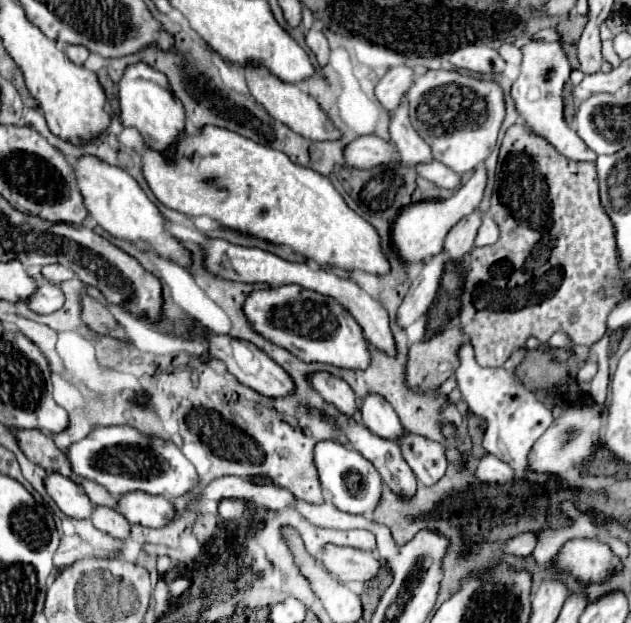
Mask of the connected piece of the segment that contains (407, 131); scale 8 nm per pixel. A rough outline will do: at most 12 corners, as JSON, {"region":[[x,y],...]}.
{"region":[[407,96],[391,116],[391,142],[407,166],[433,160],[411,126]]}

